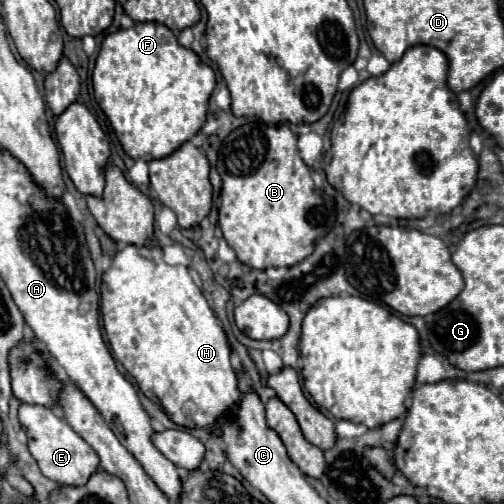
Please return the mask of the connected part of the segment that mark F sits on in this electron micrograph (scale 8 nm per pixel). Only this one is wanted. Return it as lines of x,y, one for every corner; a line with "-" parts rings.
138,22
128,30
118,30
104,38
96,58
92,82
96,102
108,116
124,152
134,160
146,158
148,162
154,158
166,158
204,126
208,98
216,86
216,74
200,60
198,54
184,48
164,24

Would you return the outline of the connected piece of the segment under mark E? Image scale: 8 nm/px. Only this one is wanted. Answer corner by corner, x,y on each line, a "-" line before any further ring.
20,404
18,418
20,418
22,428
28,434
30,452
36,458
36,462
38,462
38,466
46,478
50,478
58,484
82,486
88,482
90,474
96,472
98,462
100,462
96,452
52,408

